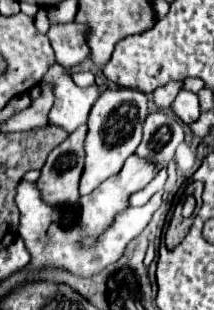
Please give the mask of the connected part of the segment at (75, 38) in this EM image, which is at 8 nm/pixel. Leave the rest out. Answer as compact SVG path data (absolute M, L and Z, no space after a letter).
M76 22L52 26L48 30L48 40L56 54L56 62L64 68L74 68L88 60L90 48L84 38L84 28Z

